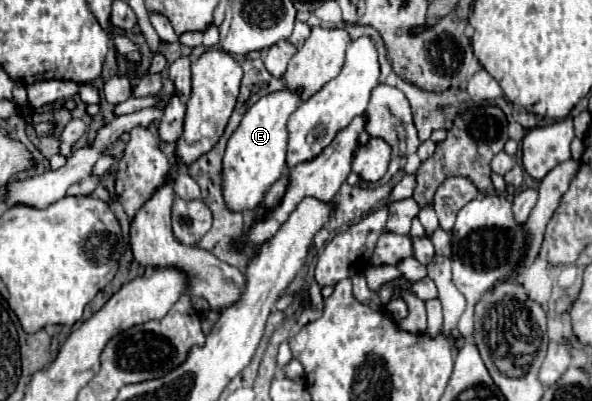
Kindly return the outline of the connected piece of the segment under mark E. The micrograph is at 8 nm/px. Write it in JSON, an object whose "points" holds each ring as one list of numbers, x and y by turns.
{"points":[[282,89,258,99,232,133,222,159,222,197,230,211,246,213,260,207,264,195,286,171,286,121,300,107,300,97]]}

